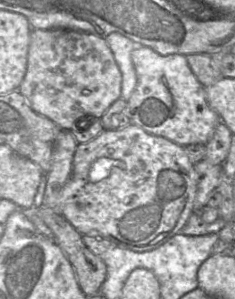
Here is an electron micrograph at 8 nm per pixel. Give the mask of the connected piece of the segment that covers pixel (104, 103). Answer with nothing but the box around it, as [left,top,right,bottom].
[18,29,121,130]

